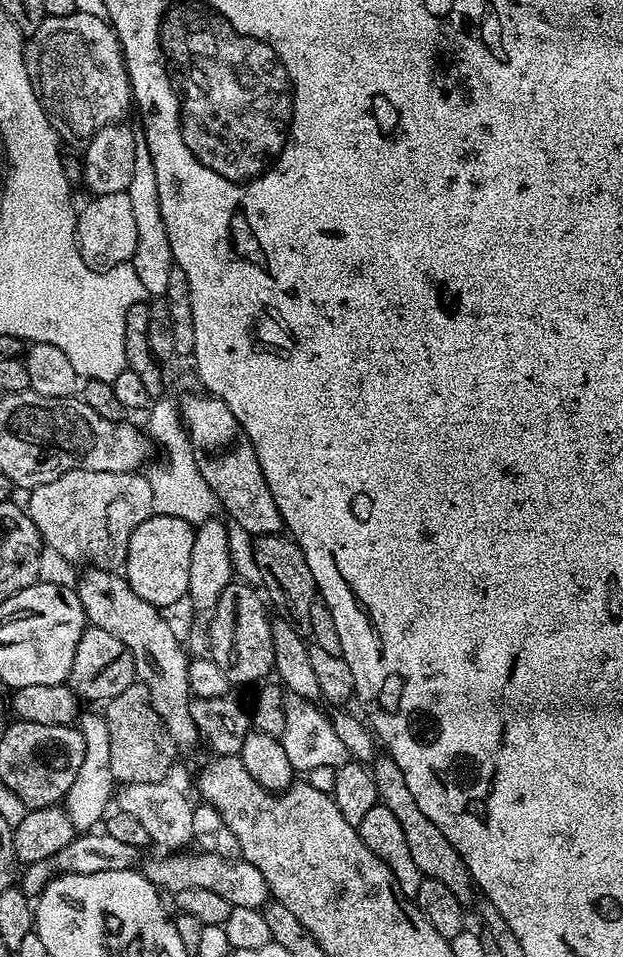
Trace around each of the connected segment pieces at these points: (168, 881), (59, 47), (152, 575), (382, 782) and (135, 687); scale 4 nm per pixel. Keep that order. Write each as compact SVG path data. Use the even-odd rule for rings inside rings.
M197 851L192 856L182 855L186 854L166 854L164 858L143 865L142 871L157 889L173 895L192 888L211 890L214 894L224 897L226 902L235 908L261 909L269 901L268 883L256 866L243 860L214 855L212 852Z
M77 11L65 16L45 16L38 30L27 37L24 61L36 97L40 99L48 121L52 123L52 129L61 141L87 142L98 130L119 125L123 121L120 119L127 114L128 107L133 107L132 83L128 81L128 72L124 69L124 51L120 48L116 31L103 16Z
M151 515L143 520L130 534L128 554L124 557L122 575L128 581L129 587L138 598L150 602L155 608L168 610L171 604L176 604L180 599L188 596L188 583L190 582L190 554L194 551L196 541L196 528L183 521L182 518Z
M380 754L371 765L370 771L374 786L378 786L379 803L384 804L386 810L391 810L398 817L402 831L406 833L406 842L410 845L410 854L421 874L429 880L443 882L453 891L454 898L458 898L460 904L471 905L474 885L466 862L458 854L458 850L454 850L450 838L446 838L446 834L442 834L442 830L438 830L438 826L434 826L434 822L430 822L430 818L422 814L422 810L418 810L418 802L414 802L414 794L410 794L410 786L406 786L406 778L402 778L398 762L394 762L387 754Z
M139 682L128 685L122 694L103 705L102 715L106 730L110 732L110 770L113 781L125 786L134 783L162 783L169 779L168 771L176 760L178 745L170 738L162 718L158 718L158 714L152 709L146 685Z

